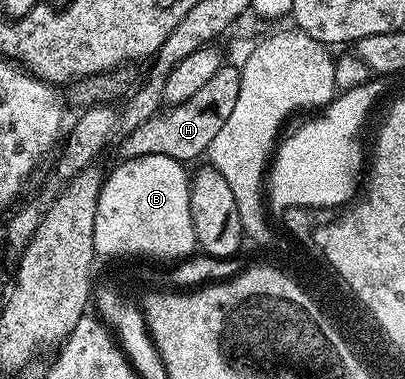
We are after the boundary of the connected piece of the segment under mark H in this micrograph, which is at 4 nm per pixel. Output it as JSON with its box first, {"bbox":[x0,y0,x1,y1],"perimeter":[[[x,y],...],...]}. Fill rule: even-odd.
{"bbox":[120,64,241,163],"perimeter":[[[223,64],[220,71],[216,71],[190,99],[171,106],[168,110],[162,109],[137,129],[125,134],[120,145],[120,155],[123,158],[148,154],[168,155],[183,163],[190,163],[190,160],[198,156],[201,158],[236,104],[240,73],[241,70],[236,65]]]}

